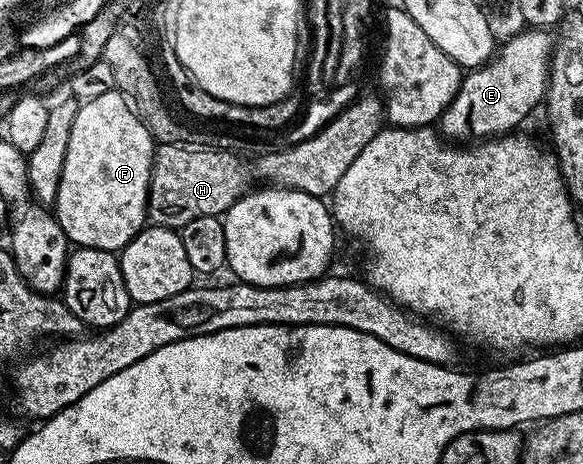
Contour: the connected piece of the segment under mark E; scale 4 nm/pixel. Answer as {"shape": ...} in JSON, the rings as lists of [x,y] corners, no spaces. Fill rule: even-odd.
{"shape":[[[547,31],[527,32],[531,33],[519,33],[516,37],[509,38],[504,45],[502,42],[487,64],[470,70],[460,80],[457,95],[437,122],[444,138],[455,143],[467,143],[472,139],[507,135],[518,130],[515,128],[538,105],[540,108],[547,92],[553,37]]]}

